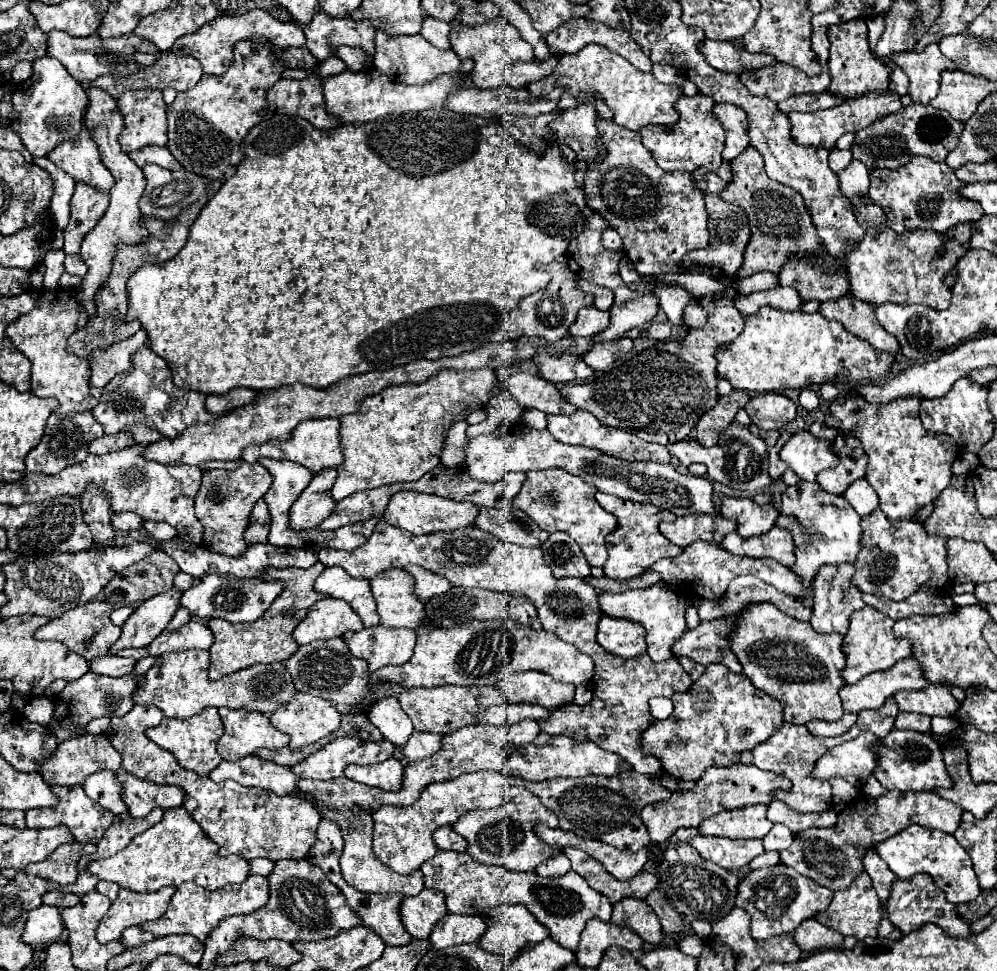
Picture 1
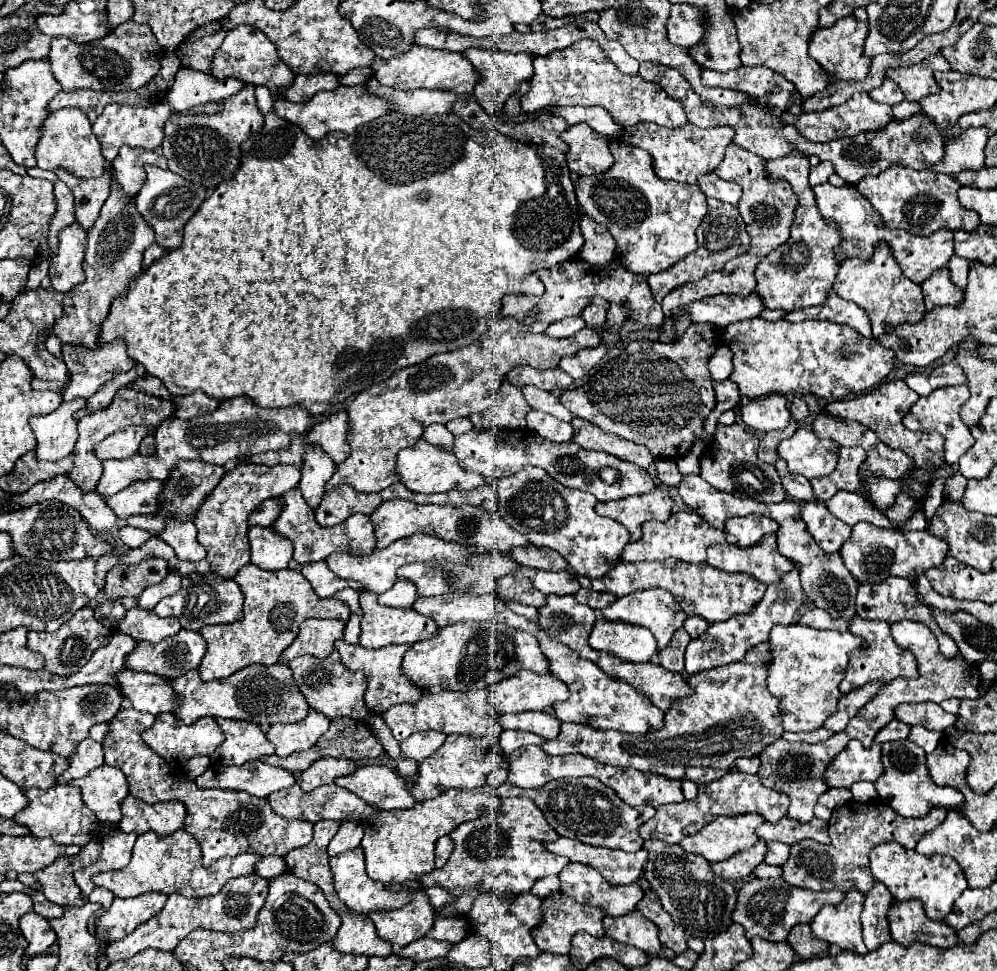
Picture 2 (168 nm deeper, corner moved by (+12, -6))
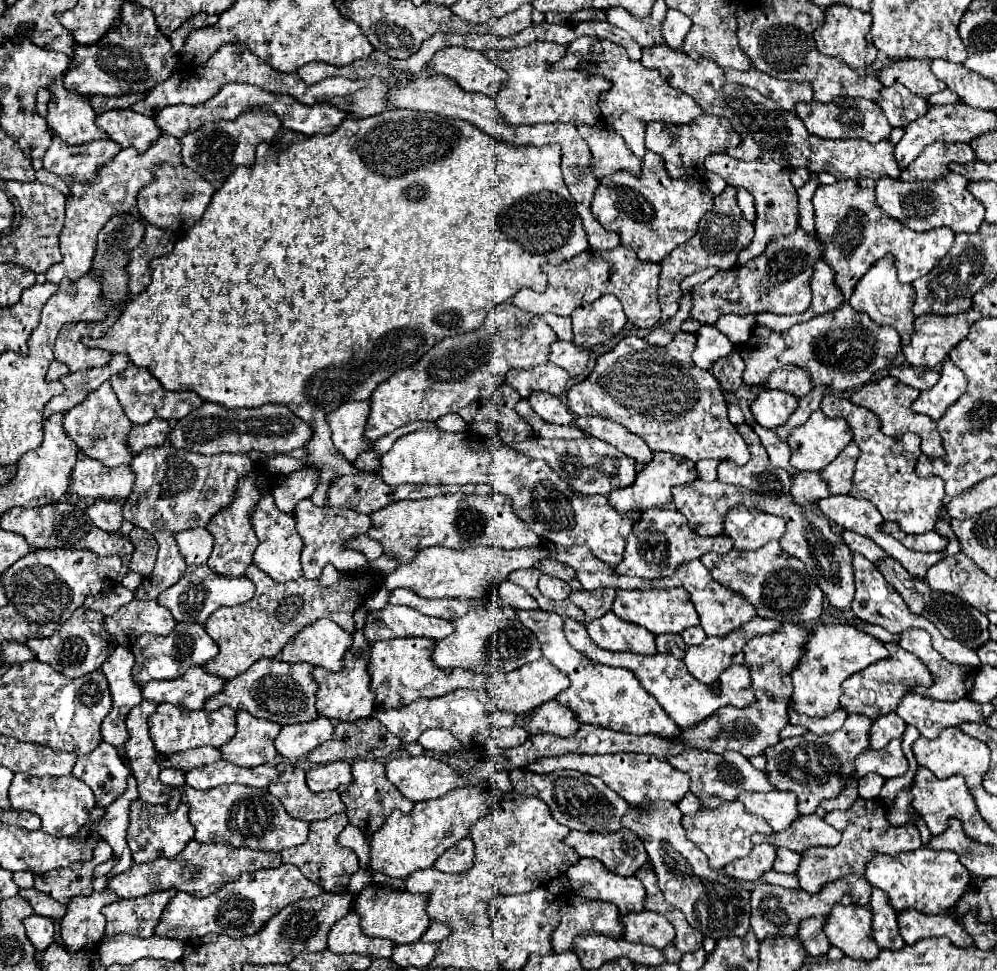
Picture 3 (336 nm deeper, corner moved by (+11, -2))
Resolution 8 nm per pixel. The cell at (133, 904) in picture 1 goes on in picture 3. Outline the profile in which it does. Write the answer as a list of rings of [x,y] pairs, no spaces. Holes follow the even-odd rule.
[[[177,890],[151,892],[133,900],[117,900],[105,906],[101,912],[107,918],[105,934],[131,934],[137,938],[153,936],[153,928],[159,922],[159,916],[167,902],[177,894]]]

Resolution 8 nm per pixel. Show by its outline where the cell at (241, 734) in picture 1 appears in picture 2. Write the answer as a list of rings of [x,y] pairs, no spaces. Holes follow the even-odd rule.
[[[218,718],[216,722],[220,724],[226,740],[212,754],[214,766],[242,766],[244,762],[274,754],[274,746],[268,742],[260,726],[228,718]]]

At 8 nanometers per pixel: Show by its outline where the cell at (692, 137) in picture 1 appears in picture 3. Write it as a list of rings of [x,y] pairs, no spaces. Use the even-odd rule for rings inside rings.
[[[701,114],[693,122],[683,124],[683,126],[665,124],[665,122],[649,122],[645,128],[645,148],[663,158],[665,170],[671,178],[681,178],[681,176],[701,178],[703,160],[709,154],[727,152],[727,148],[737,146],[739,142],[741,142],[741,136],[733,130],[727,118],[715,118],[709,114]]]

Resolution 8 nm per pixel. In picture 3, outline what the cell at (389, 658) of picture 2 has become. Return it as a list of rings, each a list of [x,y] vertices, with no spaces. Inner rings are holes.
[[[395,638],[385,642],[373,642],[369,650],[369,676],[371,690],[375,692],[377,708],[401,708],[417,698],[437,698],[459,688],[487,688],[485,674],[473,674],[469,670],[441,670],[431,662],[435,640],[431,638]]]

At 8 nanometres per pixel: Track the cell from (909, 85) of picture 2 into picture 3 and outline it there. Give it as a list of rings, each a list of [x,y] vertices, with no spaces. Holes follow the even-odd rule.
[[[917,60],[895,62],[895,64],[887,66],[885,70],[881,70],[877,74],[877,78],[883,86],[903,84],[905,88],[909,88],[913,94],[917,94],[921,98],[927,98],[927,96],[947,88],[941,80],[937,80],[933,76],[931,62],[917,62]]]

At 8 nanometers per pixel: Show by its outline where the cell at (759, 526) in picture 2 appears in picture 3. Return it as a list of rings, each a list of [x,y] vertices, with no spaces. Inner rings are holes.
[[[735,506],[725,516],[723,534],[733,538],[737,550],[757,550],[771,540],[779,540],[785,532],[785,520],[767,512]]]

